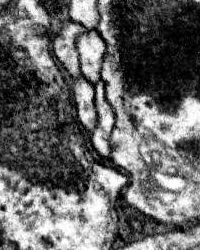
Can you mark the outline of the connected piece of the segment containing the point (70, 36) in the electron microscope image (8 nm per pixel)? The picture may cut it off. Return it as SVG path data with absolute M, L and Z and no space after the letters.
M68 22L64 24L64 28L60 30L60 34L54 38L52 42L52 52L56 56L56 60L68 70L68 74L72 78L80 76L80 68L78 68L78 50L76 50L76 40L78 40L78 32L82 32L82 26Z

